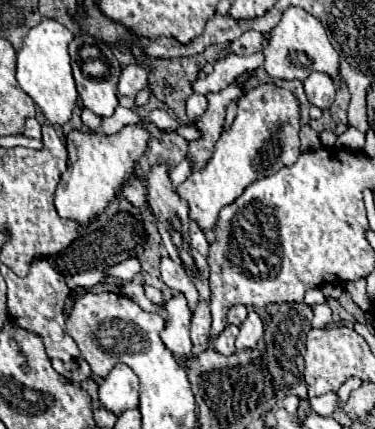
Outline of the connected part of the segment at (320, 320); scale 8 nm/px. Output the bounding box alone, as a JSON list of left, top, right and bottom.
[313,303,331,327]

